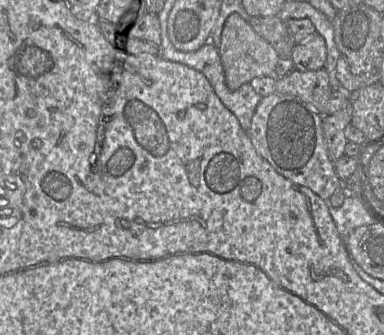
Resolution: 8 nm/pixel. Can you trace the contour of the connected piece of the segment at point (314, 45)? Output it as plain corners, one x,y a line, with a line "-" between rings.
315,33
307,40
296,43
291,59
295,69
311,71
324,68
327,59
327,47
323,36

